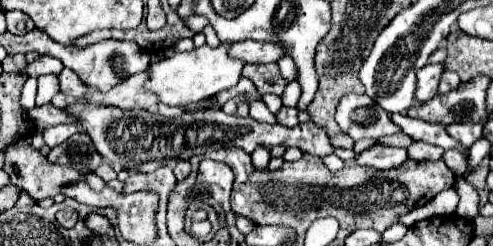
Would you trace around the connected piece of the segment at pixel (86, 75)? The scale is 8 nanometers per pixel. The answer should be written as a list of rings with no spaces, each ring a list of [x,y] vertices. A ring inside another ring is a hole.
[[[33,29],[31,33],[21,35],[21,47],[23,47],[21,51],[27,51],[27,53],[51,55],[51,57],[61,59],[67,69],[75,71],[81,77],[81,81],[85,81],[87,85],[93,85],[101,91],[109,91],[113,85],[117,85],[125,77],[141,73],[149,65],[149,57],[145,57],[143,49],[137,43],[117,41],[117,39],[105,39],[105,41],[99,41],[95,45],[89,45],[85,49],[71,49],[71,47],[65,47],[61,43],[55,43],[47,33],[41,33],[39,29]]]

